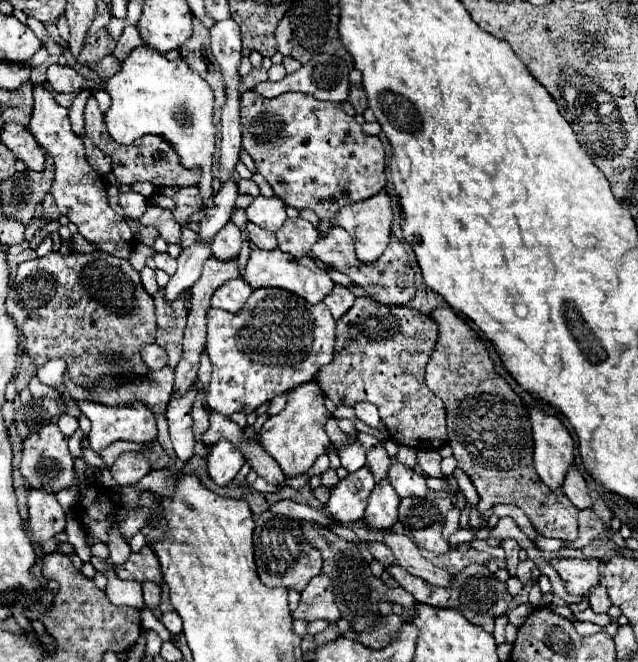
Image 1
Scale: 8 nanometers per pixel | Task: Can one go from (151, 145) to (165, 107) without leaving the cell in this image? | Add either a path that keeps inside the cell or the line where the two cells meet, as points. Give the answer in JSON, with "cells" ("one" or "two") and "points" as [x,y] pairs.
{"cells":"two","points":[[108,133],[115,142],[124,145],[133,145],[133,142],[146,135],[164,138],[177,153],[181,166],[189,170],[200,171],[197,187]]}

